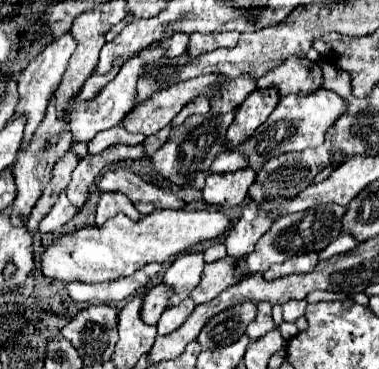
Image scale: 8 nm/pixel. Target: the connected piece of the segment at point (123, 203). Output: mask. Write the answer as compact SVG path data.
M102 193L100 195L100 201L98 201L98 207L96 207L96 225L102 225L106 219L114 217L116 213L124 213L128 215L130 219L140 219L140 213L138 209L134 207L134 203L122 195L122 193Z

